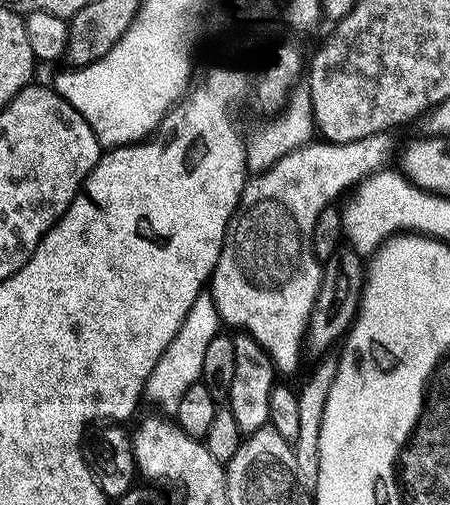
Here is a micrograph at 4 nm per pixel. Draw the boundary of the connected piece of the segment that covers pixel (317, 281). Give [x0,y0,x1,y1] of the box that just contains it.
[211,133,395,376]

